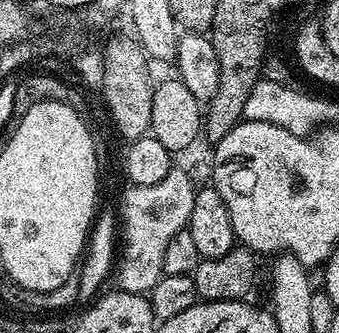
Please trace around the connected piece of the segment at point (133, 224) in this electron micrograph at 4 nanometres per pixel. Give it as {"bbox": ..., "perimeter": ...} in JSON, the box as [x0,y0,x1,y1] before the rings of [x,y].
{"bbox":[117,167,197,294],"perimeter":[[[176,167],[171,168],[161,183],[127,187],[124,191],[121,212],[122,249],[117,257],[117,268],[121,271],[121,282],[126,293],[150,294],[151,289],[165,276],[165,247],[169,247],[169,239],[173,239],[173,235],[186,230],[196,192],[197,185],[189,175]]]}

